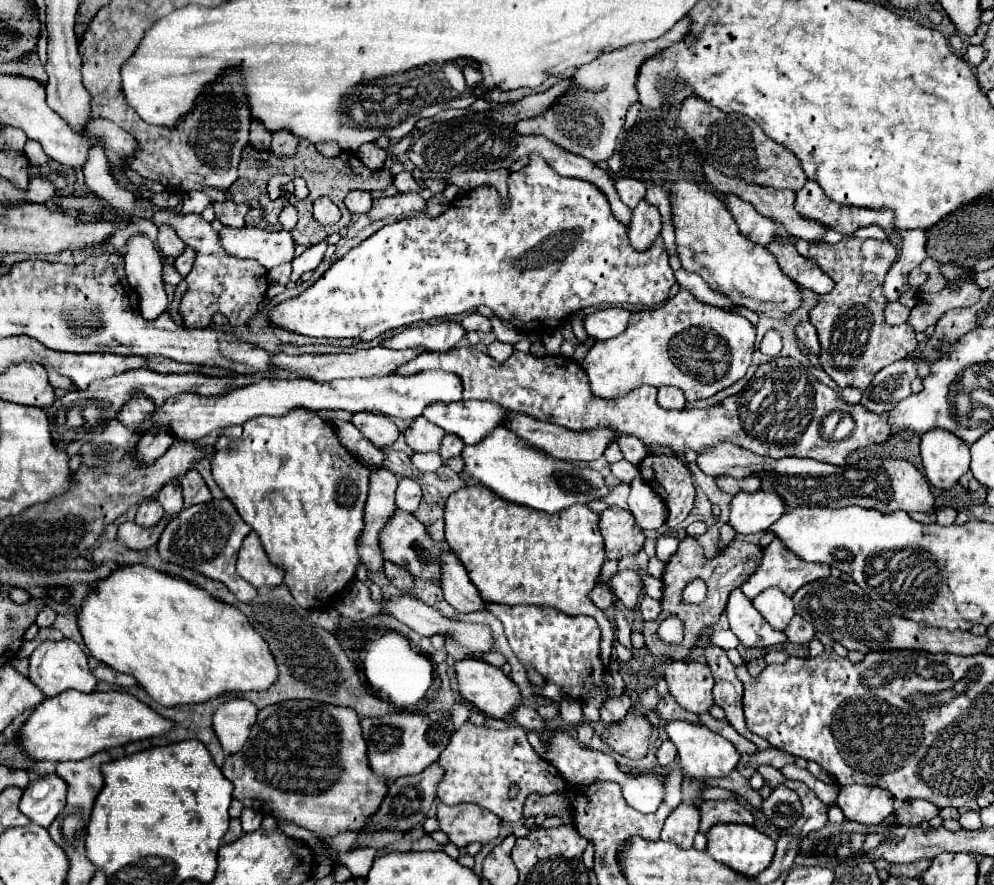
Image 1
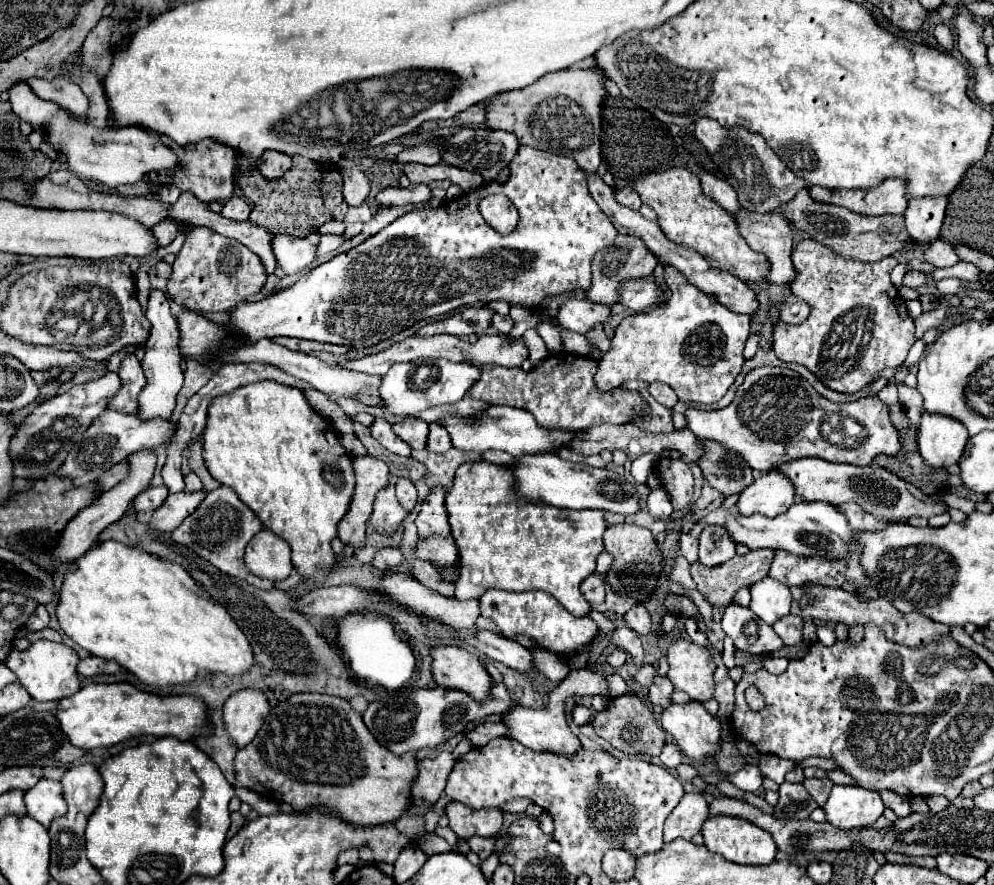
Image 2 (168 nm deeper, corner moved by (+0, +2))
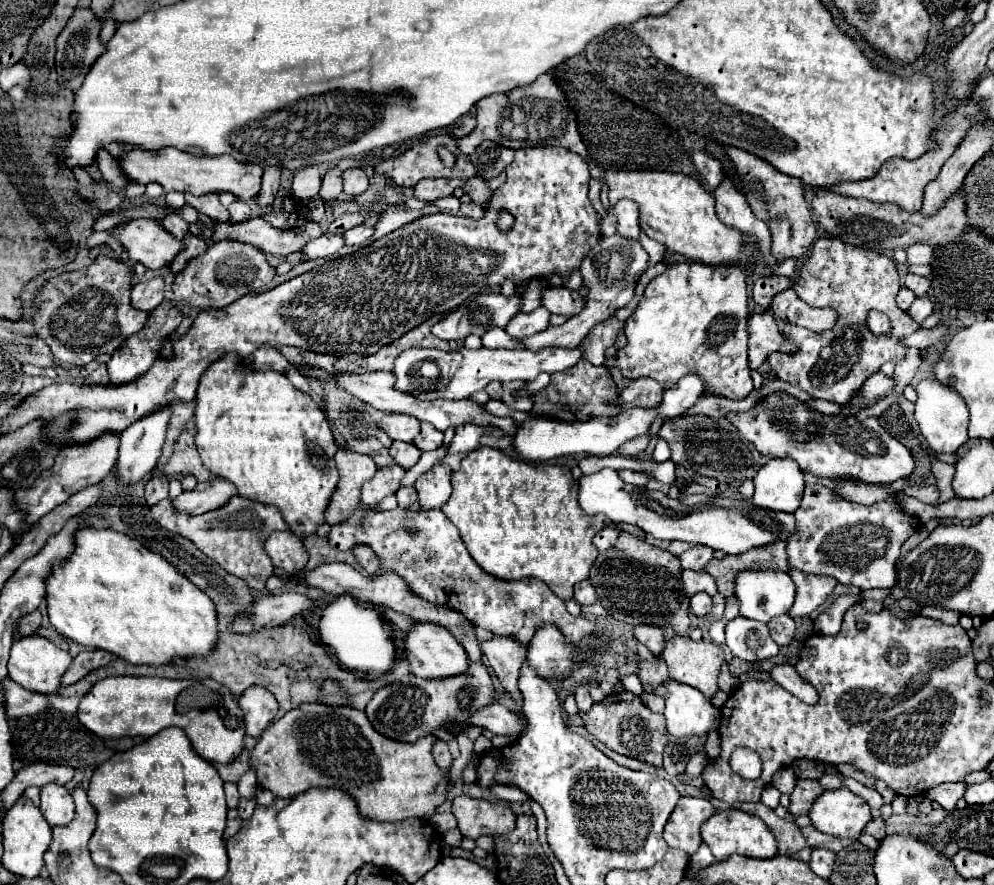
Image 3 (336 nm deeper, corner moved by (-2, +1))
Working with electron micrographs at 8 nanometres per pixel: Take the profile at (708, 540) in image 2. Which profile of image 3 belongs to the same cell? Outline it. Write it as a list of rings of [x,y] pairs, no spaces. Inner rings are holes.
[[[702,544],[686,550],[682,556],[680,556],[680,562],[682,562],[682,568],[690,568],[690,570],[704,570],[704,566],[714,558],[714,550],[710,548],[704,548]]]

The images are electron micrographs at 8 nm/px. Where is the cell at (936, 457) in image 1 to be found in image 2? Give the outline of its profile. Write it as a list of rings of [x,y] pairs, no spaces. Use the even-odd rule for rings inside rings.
[[[926,413],[920,421],[918,449],[924,461],[932,467],[946,469],[958,463],[968,441],[966,427],[942,413]]]

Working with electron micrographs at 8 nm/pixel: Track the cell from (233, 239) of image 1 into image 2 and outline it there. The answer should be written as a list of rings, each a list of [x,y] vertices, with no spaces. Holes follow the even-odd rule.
[[[276,235],[272,247],[278,265],[284,269],[286,275],[300,273],[304,267],[308,267],[314,261],[318,249],[318,245],[312,243],[310,239],[300,239],[290,235]]]

